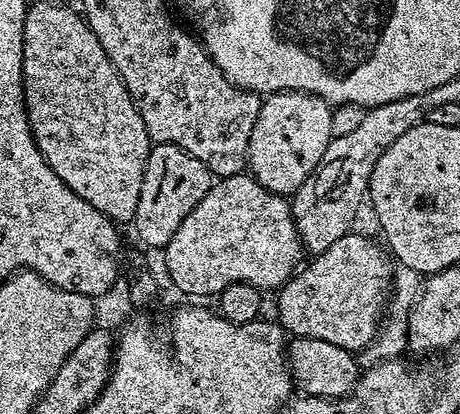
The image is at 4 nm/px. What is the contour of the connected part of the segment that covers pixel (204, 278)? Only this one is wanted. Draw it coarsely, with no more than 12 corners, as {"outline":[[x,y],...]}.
{"outline":[[222,176],[163,249],[189,298],[280,289],[303,245],[290,201]]}

